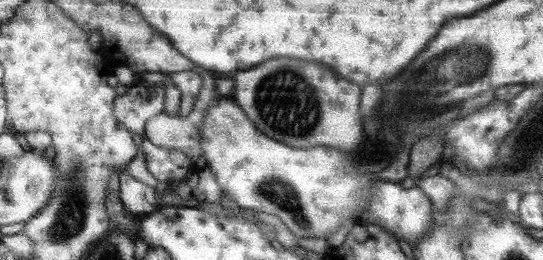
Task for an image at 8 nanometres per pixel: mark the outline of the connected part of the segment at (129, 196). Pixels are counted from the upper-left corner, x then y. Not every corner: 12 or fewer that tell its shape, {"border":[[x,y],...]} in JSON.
{"border":[[123,171],[120,200],[140,217],[158,210],[156,188]]}

